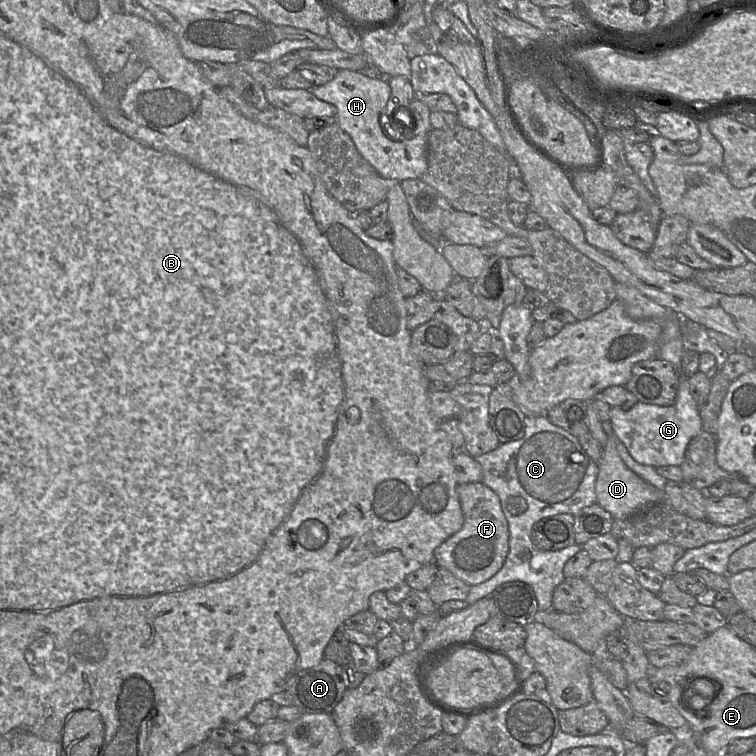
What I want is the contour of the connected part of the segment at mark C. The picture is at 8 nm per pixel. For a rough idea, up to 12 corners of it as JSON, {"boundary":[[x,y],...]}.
{"boundary":[[547,416],[474,458],[509,526],[502,568],[471,586],[532,586],[552,609],[565,563],[538,550],[532,528],[597,503],[598,462]]}

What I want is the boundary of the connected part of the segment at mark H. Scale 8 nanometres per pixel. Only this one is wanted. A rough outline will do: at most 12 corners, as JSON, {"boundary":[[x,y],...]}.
{"boundary":[[338,70],[310,90],[385,179],[421,179],[429,134],[385,115],[387,82]]}

